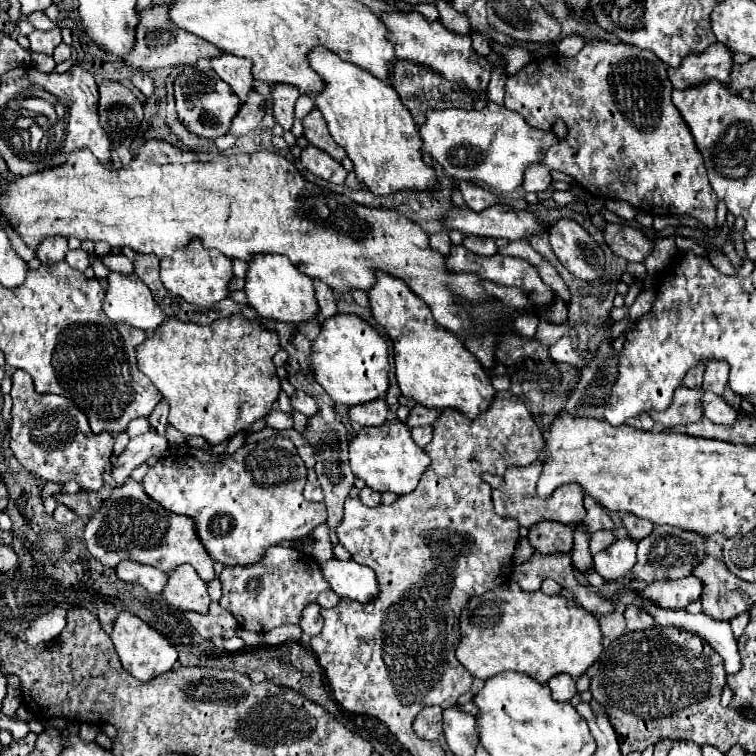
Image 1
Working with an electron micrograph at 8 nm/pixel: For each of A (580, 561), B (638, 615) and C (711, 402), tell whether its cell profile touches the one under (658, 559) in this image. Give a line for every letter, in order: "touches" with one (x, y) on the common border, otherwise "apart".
A: apart
B: apart
C: apart

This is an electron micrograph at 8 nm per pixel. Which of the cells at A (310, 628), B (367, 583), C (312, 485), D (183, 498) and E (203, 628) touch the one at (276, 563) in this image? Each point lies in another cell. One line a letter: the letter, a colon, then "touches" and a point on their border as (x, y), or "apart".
A: touches (302, 610)
B: touches (322, 575)
C: apart
D: touches (252, 562)
E: touches (229, 611)

